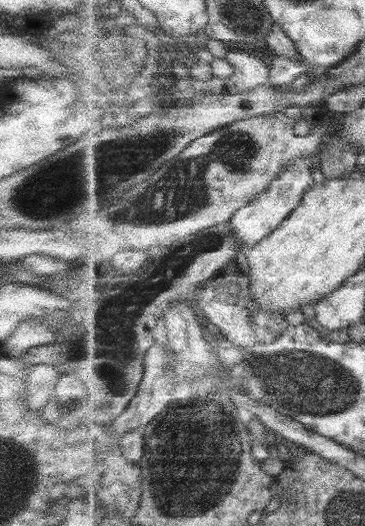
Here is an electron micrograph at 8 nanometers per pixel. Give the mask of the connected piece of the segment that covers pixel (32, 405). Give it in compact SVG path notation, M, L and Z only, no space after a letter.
M50 363L29 366L26 379L27 407L30 411L41 411L51 398L61 371Z

